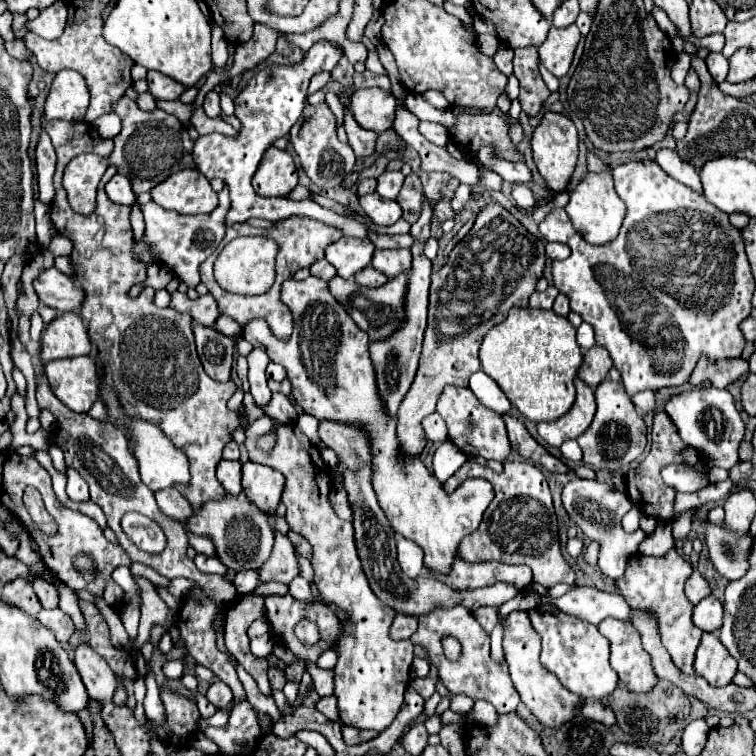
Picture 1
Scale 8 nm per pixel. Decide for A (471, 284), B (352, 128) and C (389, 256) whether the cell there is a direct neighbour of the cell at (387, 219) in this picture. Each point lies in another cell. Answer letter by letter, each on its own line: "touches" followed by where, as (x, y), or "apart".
A: apart
B: apart
C: apart

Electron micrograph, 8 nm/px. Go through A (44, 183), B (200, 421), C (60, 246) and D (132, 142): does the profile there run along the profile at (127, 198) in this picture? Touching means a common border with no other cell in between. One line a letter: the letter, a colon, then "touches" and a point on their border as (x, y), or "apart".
A: apart
B: touches (109, 197)
C: apart
D: touches (130, 182)

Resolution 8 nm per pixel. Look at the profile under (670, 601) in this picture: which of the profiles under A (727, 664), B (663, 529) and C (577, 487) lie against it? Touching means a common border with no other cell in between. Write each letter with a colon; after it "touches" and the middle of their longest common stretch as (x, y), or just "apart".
A: touches (695, 654)
B: touches (655, 555)
C: touches (626, 565)

